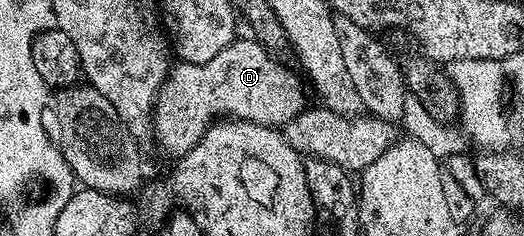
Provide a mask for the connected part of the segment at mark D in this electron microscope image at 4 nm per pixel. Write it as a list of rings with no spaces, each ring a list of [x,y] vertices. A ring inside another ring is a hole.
[[[236,38],[227,48],[221,49],[215,57],[205,61],[204,64],[189,64],[179,61],[168,70],[167,77],[159,86],[159,94],[156,95],[153,104],[155,139],[165,154],[182,157],[185,153],[189,153],[189,149],[193,149],[193,145],[197,145],[197,141],[201,141],[203,134],[216,121],[228,119],[279,129],[284,123],[288,123],[293,117],[301,114],[308,106],[309,100],[303,96],[304,80],[298,74],[295,76],[285,64],[278,63],[275,60],[278,58],[267,48],[255,42],[254,38],[246,38]]]

